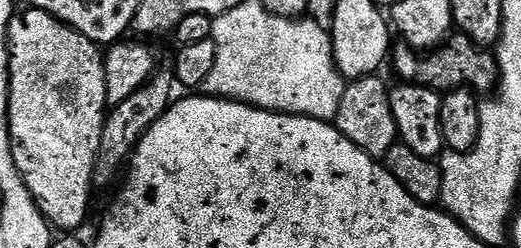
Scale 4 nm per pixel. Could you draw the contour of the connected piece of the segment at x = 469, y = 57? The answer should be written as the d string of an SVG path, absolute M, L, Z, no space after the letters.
M458 32L452 33L444 45L426 52L412 50L406 44L396 45L393 50L393 62L394 58L395 74L399 77L396 79L415 82L430 90L446 92L470 88L476 95L487 96L497 86L496 55L490 49L476 46L473 40L469 40L469 36Z

